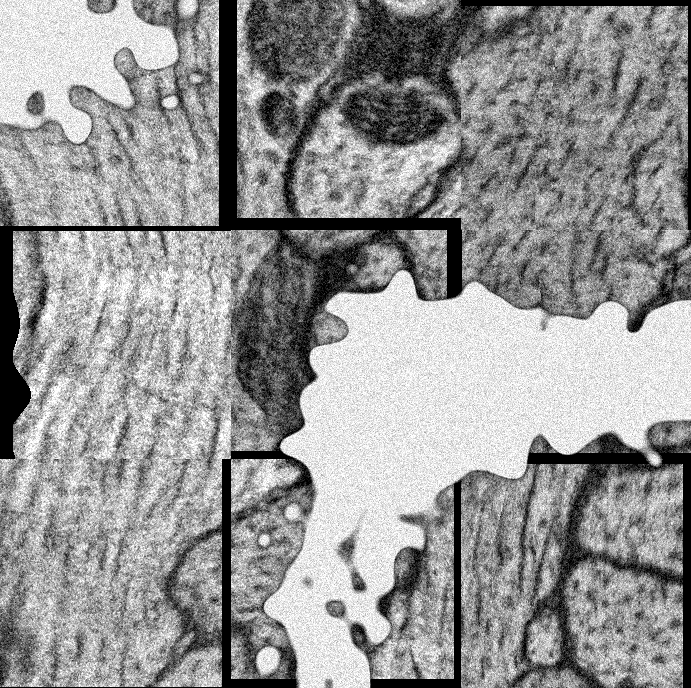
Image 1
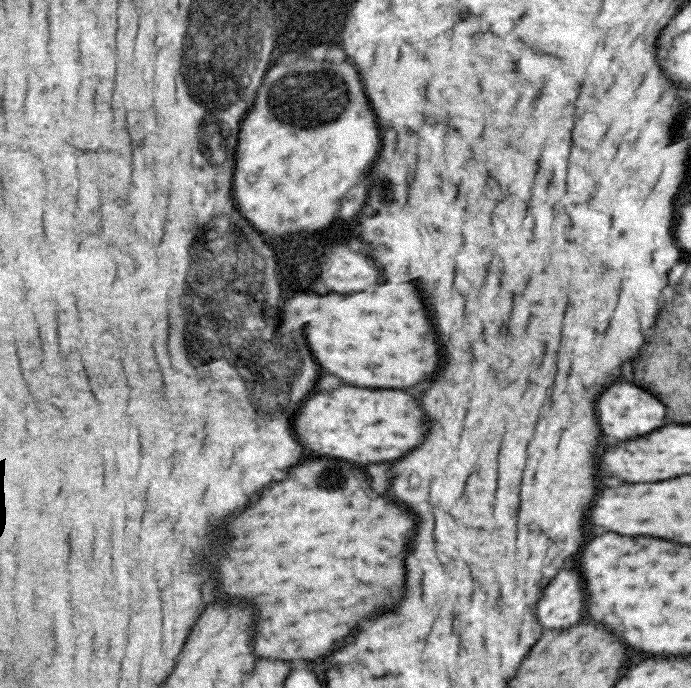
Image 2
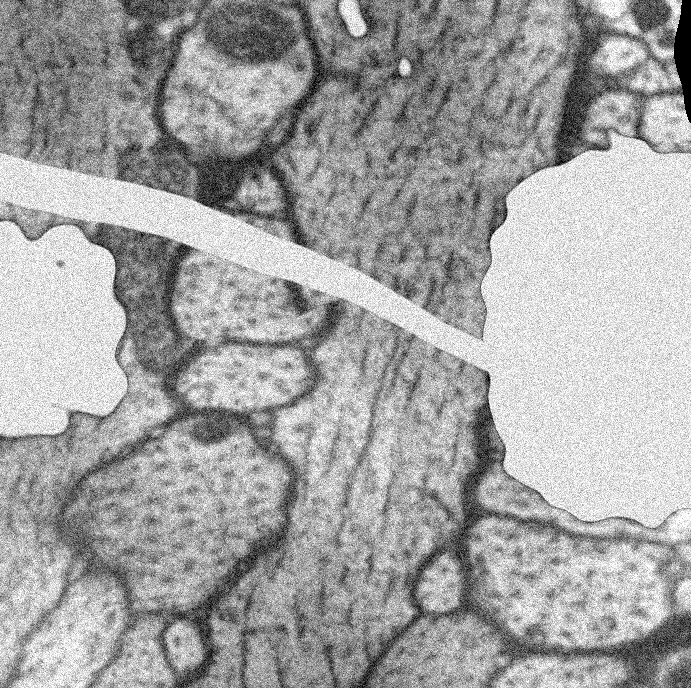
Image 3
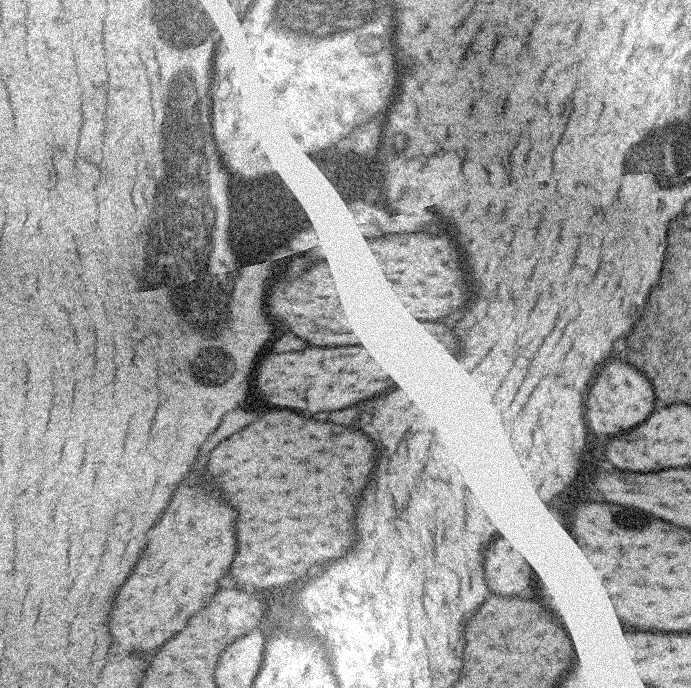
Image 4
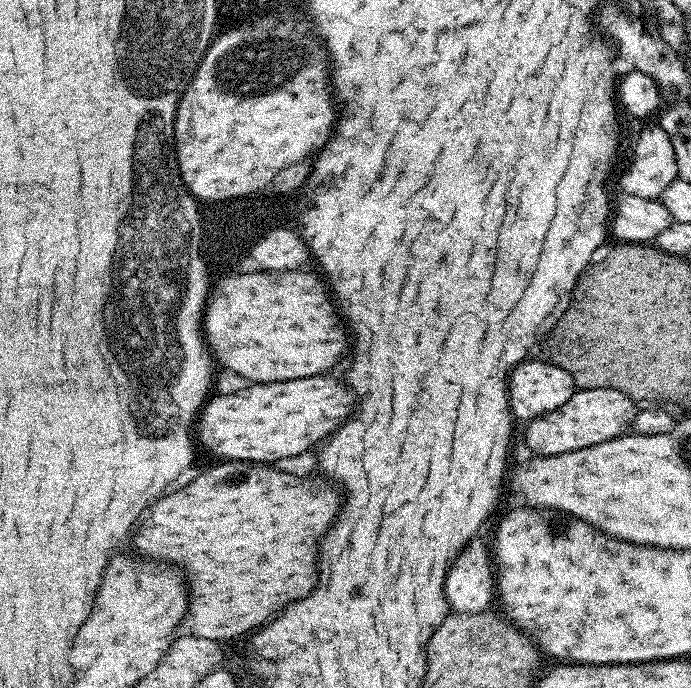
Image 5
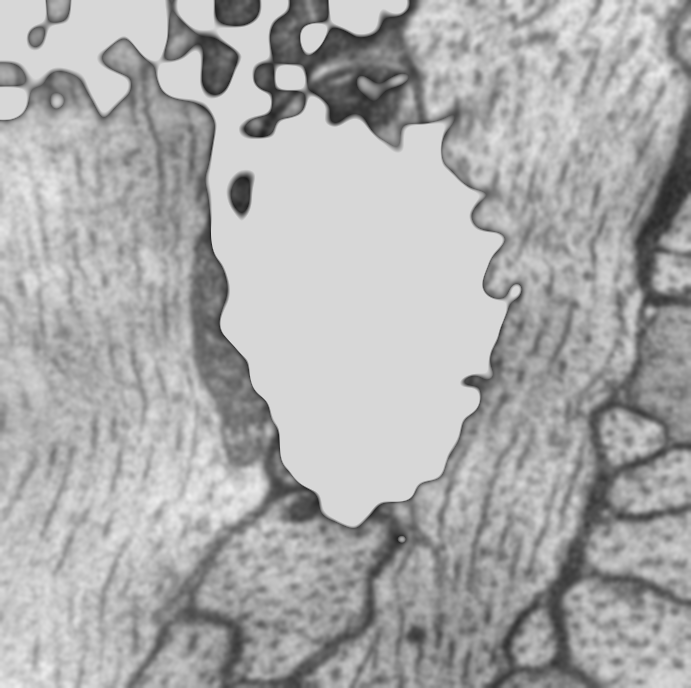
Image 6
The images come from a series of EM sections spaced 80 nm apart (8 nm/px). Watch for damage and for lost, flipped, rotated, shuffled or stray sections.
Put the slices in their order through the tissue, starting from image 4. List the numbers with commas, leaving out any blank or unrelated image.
4, 5, 6, 2, 3, 1

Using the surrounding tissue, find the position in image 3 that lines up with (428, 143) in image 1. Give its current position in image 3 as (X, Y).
(279, 69)

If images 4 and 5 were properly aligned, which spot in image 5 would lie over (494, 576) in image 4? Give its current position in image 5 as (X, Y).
(459, 586)

